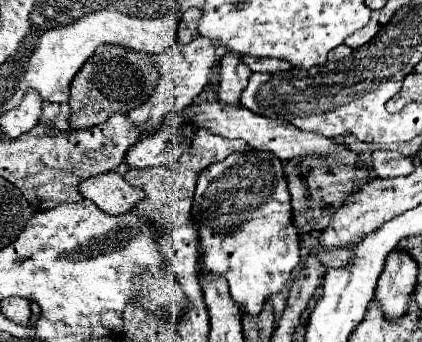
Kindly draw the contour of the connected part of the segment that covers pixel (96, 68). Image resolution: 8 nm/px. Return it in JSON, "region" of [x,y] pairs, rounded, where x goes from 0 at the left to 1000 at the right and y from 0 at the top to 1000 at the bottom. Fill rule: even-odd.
{"region":[[[242,132],[232,137],[227,161],[199,184],[199,196],[180,213],[171,249],[166,249],[166,371],[175,377],[204,377],[246,360],[270,330],[303,330],[318,313],[336,307],[360,260],[370,254],[374,208],[360,190],[360,173],[351,155],[275,137],[275,132]]]}

